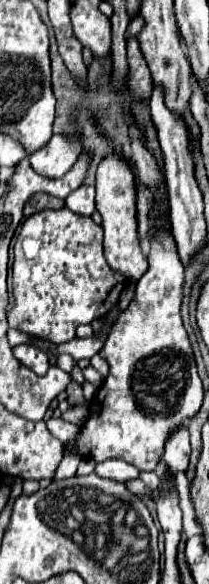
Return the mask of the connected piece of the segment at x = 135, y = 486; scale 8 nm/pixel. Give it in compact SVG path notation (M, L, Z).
M140 479L129 481L126 483L126 486L128 490L135 495L150 495L152 499L156 499L156 495L158 495L158 491L152 493Z

